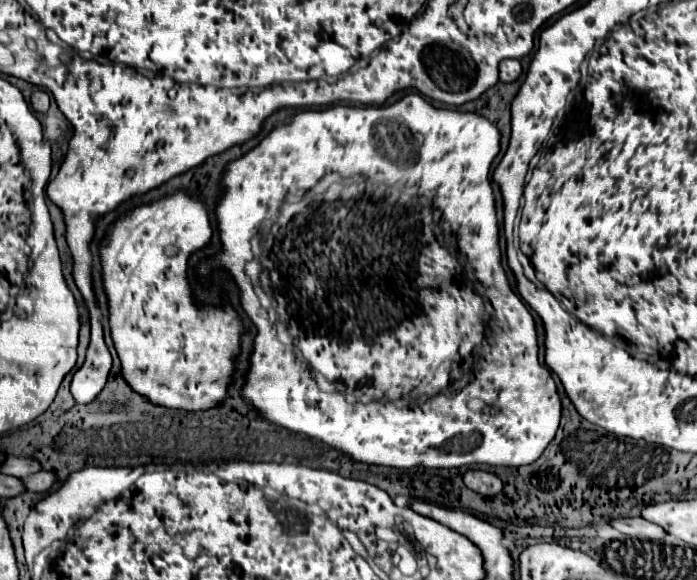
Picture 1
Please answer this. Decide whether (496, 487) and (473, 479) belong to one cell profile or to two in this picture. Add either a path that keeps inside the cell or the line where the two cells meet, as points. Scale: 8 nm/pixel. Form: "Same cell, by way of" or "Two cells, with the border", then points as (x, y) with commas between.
Same cell, by way of (496, 481)

